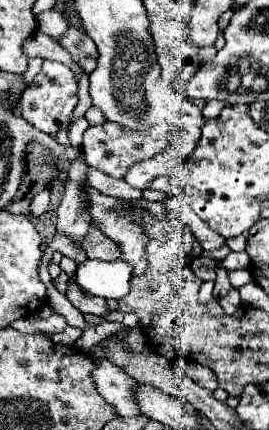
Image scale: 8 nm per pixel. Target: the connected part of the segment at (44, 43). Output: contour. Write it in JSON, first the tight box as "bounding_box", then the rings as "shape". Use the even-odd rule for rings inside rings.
{"bounding_box":[23,32,84,80],"shape":[[[36,32],[32,38],[28,38],[28,40],[24,42],[23,51],[28,58],[40,56],[40,58],[50,58],[50,60],[58,60],[58,62],[66,64],[66,66],[74,72],[74,78],[76,78],[76,80],[84,74],[82,66],[76,64],[76,62],[72,60],[72,56],[70,56],[58,42],[54,42],[54,40],[52,40],[50,36],[46,36],[46,34]]]}

